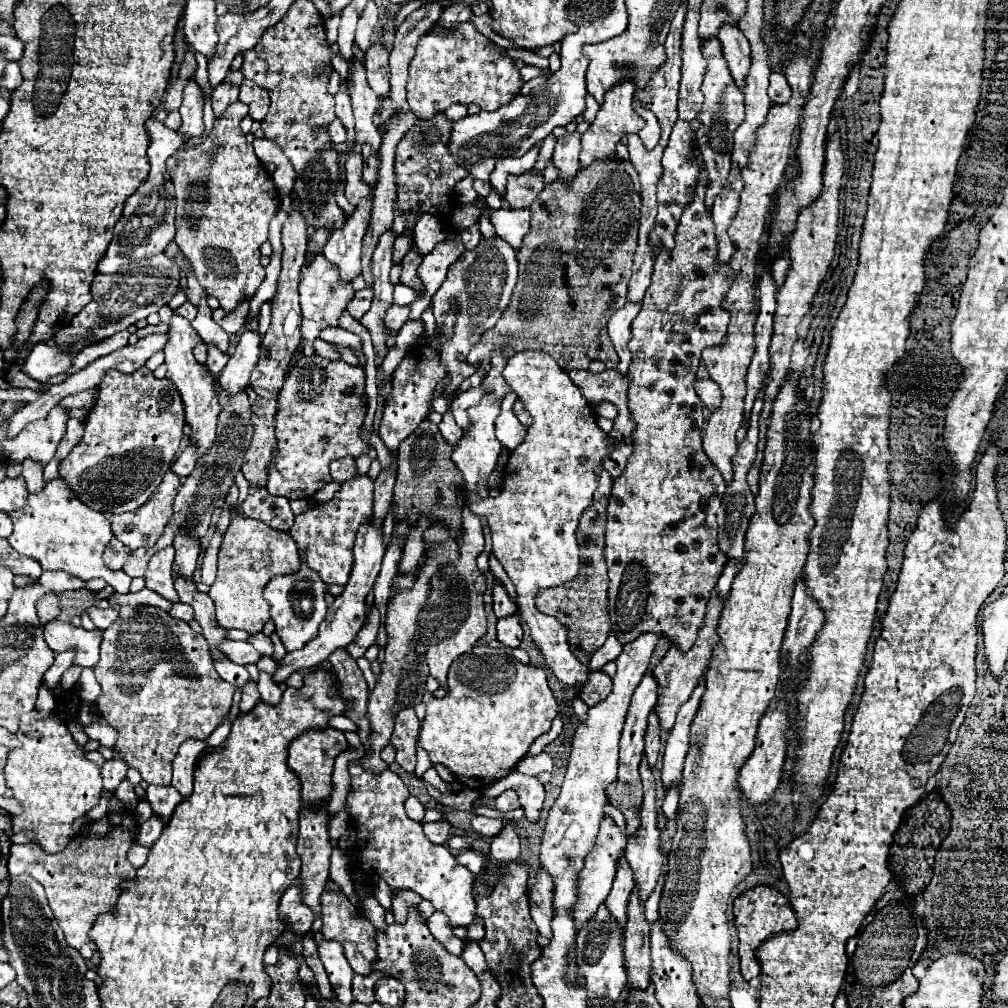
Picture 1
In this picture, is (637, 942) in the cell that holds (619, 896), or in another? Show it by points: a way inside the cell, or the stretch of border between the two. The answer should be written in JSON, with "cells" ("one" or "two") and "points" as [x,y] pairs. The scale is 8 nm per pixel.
{"cells":"two","points":[[623,931],[626,927],[626,916],[629,897],[631,896],[631,893],[636,889]]}

